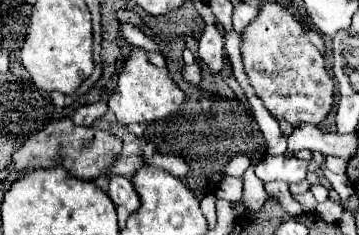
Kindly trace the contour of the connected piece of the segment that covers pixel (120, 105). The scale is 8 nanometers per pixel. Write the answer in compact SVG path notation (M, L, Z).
M135 46L129 50L129 54L121 64L117 86L107 104L121 124L133 124L133 122L161 120L177 112L183 100L185 100L185 92L173 82L173 78L169 76L169 70L153 66L147 58L147 50Z

